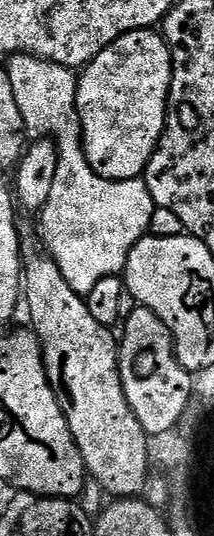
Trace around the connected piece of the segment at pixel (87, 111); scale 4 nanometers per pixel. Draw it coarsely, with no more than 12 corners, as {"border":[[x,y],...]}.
{"border":[[134,30],[78,75],[97,176],[146,171],[167,127],[171,49]]}

